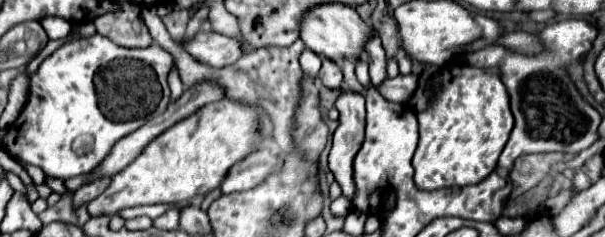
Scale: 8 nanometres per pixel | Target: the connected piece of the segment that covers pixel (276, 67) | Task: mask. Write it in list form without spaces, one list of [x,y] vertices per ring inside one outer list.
[[[297,39],[293,45],[289,47],[263,47],[263,49],[253,49],[247,55],[243,55],[237,63],[229,65],[229,67],[221,67],[221,69],[213,69],[209,65],[199,63],[197,59],[193,59],[185,49],[181,49],[181,45],[173,43],[173,57],[179,69],[179,77],[181,83],[185,87],[193,87],[197,83],[205,83],[205,81],[213,81],[217,85],[221,85],[221,89],[225,89],[225,99],[231,101],[241,101],[247,105],[259,105],[265,109],[267,117],[273,123],[273,143],[281,149],[281,151],[289,151],[293,147],[293,139],[291,139],[291,127],[293,127],[293,113],[297,109],[297,101],[299,101],[299,87],[301,87],[301,67],[299,67],[299,55],[305,49],[303,41]]]

